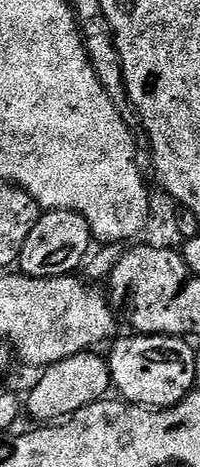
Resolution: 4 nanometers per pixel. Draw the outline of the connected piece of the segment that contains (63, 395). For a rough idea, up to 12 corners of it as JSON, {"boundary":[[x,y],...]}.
{"boundary":[[98,353],[45,368],[24,407],[42,425],[111,394]]}

